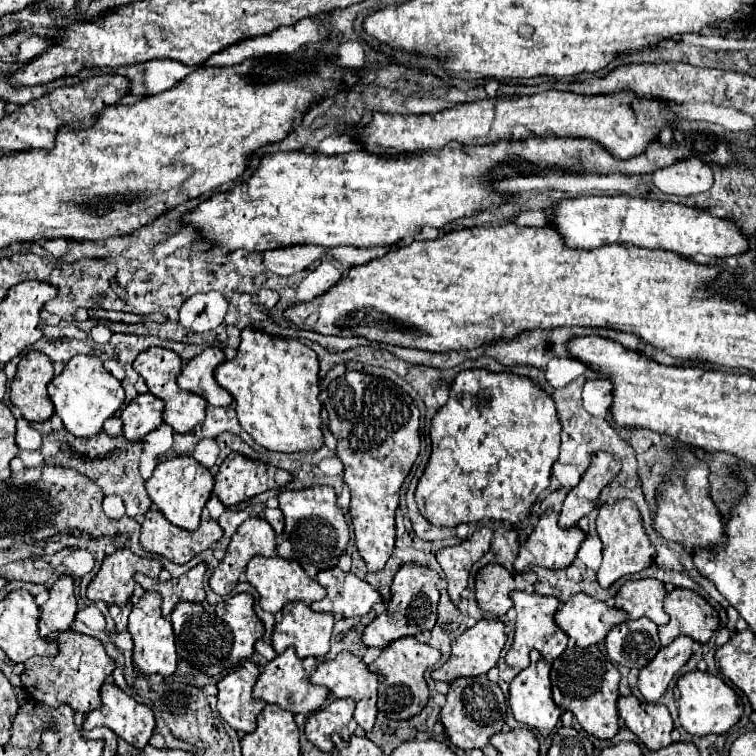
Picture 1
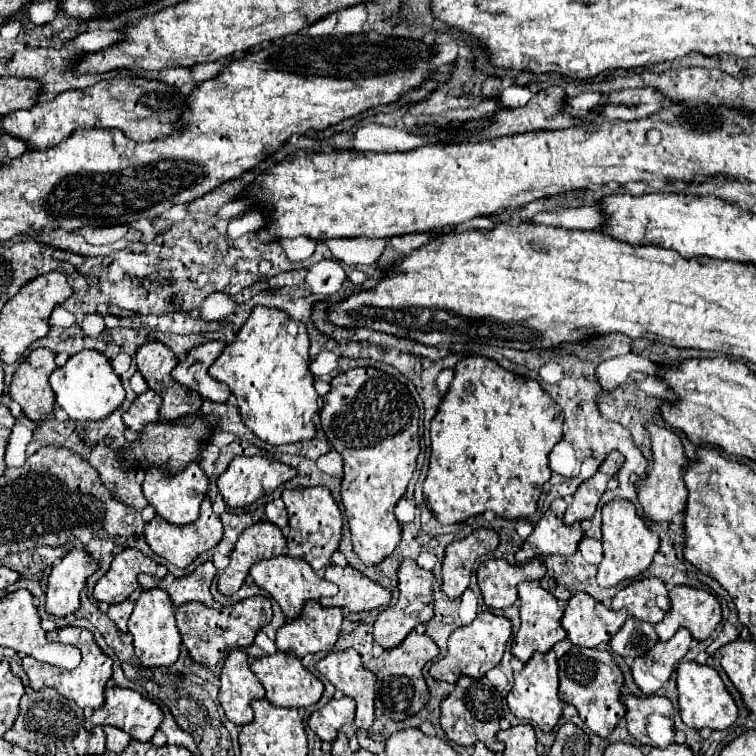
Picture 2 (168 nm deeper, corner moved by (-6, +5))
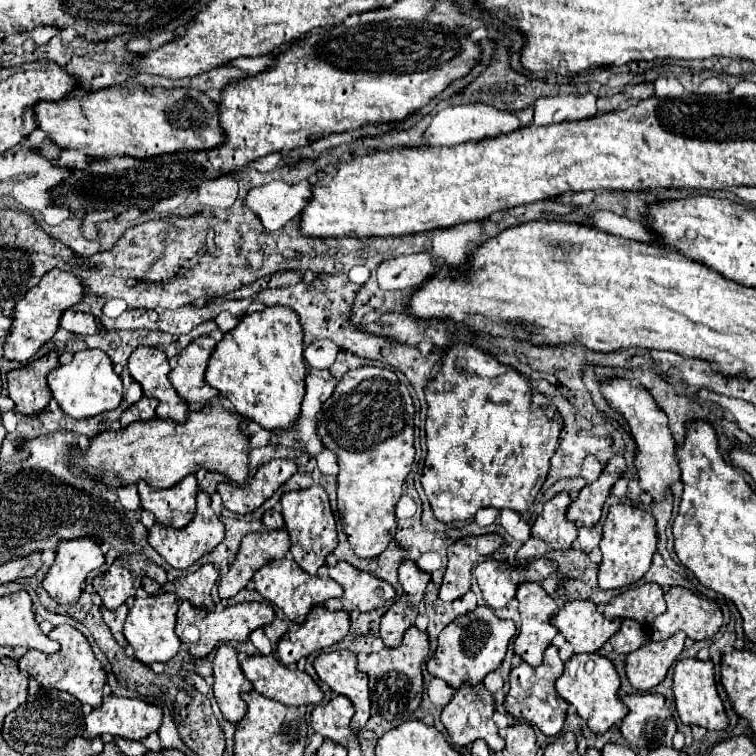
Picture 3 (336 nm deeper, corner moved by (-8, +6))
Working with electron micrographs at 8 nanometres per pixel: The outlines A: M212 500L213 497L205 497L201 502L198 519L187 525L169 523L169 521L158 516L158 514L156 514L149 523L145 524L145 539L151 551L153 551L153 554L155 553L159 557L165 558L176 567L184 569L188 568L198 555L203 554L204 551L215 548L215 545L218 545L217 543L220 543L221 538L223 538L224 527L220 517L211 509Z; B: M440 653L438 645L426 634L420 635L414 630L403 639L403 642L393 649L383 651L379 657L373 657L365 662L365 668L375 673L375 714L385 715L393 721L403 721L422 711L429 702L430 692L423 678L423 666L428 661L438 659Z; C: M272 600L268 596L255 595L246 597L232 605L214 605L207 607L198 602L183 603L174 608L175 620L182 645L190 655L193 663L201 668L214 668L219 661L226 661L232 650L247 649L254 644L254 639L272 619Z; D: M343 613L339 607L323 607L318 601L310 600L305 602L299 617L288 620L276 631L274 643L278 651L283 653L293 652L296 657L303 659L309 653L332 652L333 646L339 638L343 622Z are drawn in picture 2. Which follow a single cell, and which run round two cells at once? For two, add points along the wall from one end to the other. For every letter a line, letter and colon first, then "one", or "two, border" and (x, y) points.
A: one
B: one
C: one
D: one

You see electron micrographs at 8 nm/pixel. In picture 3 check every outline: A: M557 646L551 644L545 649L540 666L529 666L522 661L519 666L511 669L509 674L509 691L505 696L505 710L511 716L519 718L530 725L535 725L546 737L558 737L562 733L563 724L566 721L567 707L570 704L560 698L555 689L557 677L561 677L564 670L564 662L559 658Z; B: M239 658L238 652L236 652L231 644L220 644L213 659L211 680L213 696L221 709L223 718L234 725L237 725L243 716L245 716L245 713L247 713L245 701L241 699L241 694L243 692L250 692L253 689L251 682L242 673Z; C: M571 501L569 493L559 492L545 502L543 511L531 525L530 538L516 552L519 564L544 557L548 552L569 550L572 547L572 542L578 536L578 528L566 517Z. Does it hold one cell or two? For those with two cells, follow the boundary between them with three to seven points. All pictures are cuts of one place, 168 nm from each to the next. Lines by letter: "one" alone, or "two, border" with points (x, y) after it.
A: one
B: one
C: one

